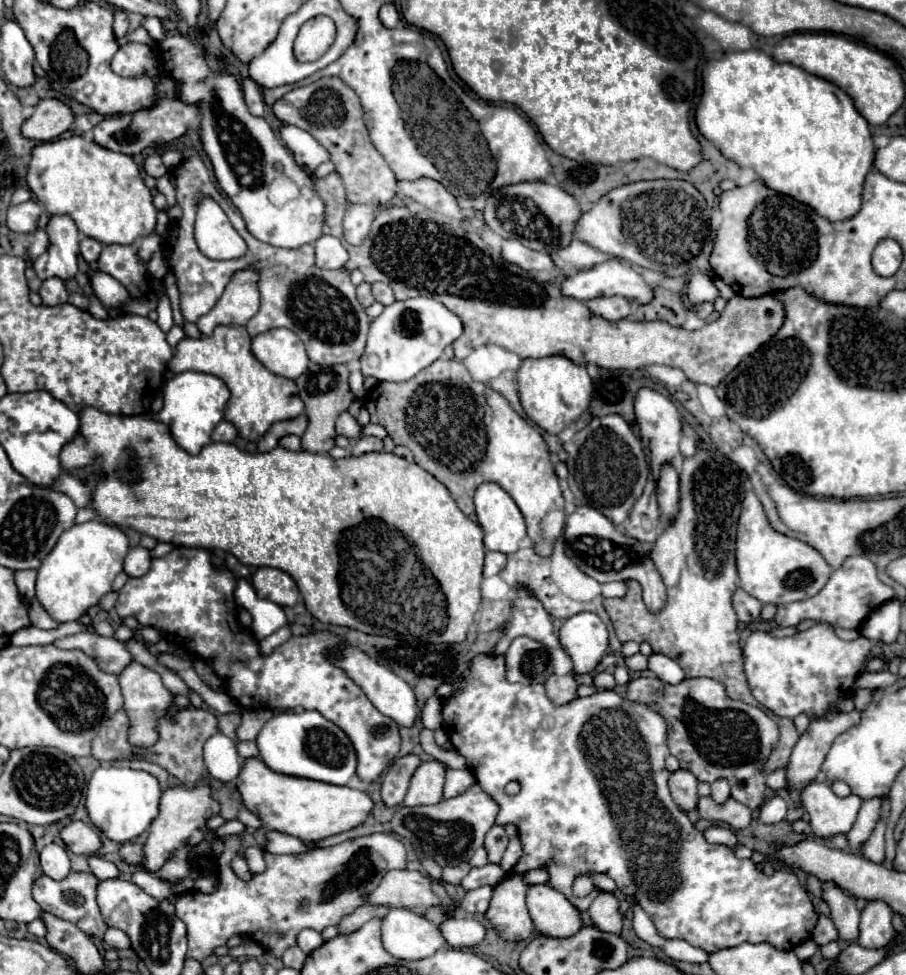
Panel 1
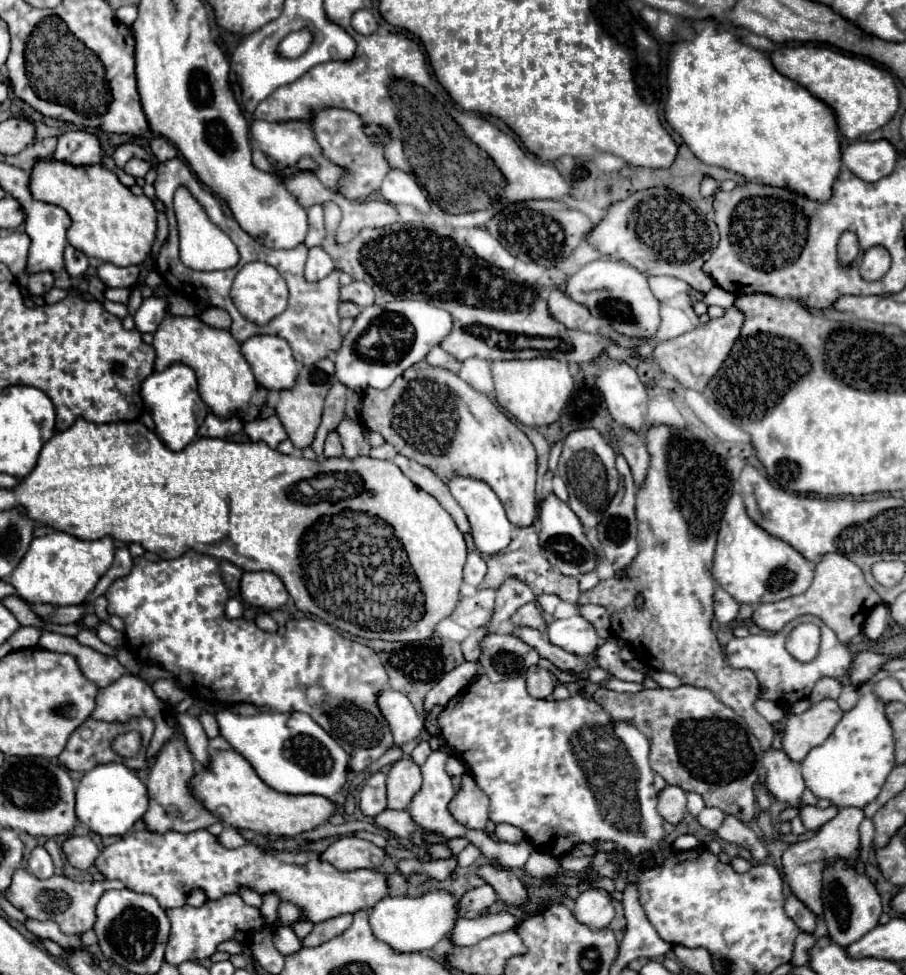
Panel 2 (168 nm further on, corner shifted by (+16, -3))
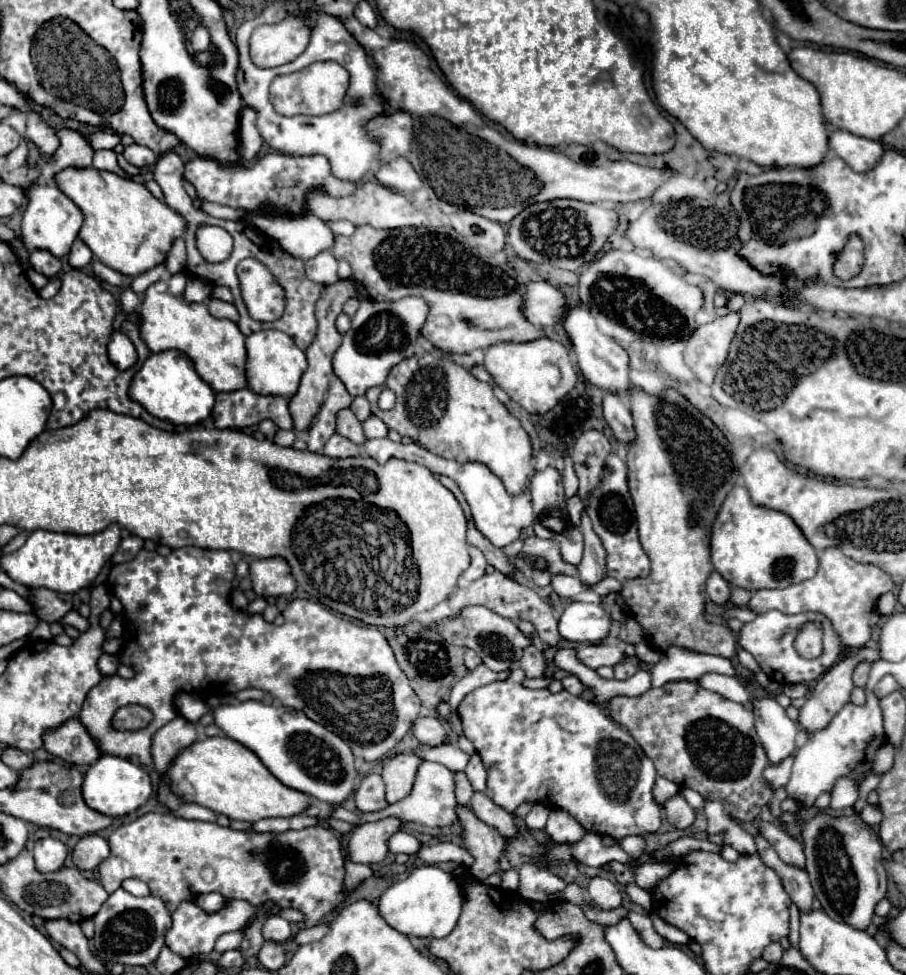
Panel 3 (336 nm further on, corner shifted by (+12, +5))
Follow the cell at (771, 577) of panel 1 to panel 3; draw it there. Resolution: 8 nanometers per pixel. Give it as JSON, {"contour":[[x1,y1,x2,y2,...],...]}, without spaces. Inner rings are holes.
{"contour":[[736,485,722,503,712,527,710,545,716,571,732,587,748,591,784,589,814,577,818,569,818,555,798,525,780,511,754,505,746,487,740,485]]}

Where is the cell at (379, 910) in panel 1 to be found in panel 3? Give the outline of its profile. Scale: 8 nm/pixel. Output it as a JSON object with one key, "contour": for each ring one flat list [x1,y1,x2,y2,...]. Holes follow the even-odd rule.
{"contour":[[320,923,320,925,314,925,314,927,308,927,308,929,298,931,294,939,296,939,298,945,306,945,306,943,320,941,328,931,330,931,330,923]]}

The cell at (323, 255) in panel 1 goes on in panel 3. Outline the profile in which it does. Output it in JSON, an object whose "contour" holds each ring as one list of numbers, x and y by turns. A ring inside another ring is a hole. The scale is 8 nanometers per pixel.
{"contour":[[326,249,326,251,320,251,316,257,308,259,306,263,306,273,308,273,308,279,316,281,316,283,324,283,324,285,332,285,338,275,338,261,334,259,332,251]]}

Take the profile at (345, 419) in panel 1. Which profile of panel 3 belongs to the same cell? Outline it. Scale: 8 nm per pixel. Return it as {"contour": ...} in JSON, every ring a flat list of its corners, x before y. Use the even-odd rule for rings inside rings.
{"contour":[[334,433,334,435,326,441,322,453,328,455,328,457,334,457,334,459,336,459,336,457,356,457,356,455,360,455,360,447,352,445,352,441,348,441,346,437]]}

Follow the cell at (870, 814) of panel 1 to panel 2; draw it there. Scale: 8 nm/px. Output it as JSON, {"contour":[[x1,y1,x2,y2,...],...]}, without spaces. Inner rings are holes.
{"contour":[[842,807,838,809,838,815,834,819,830,819,812,839,808,841,800,841,790,845,784,855,782,855,782,871,784,877,792,889,792,893,804,903,808,905,808,909,816,915,822,915,822,899,820,899,820,891,822,891,822,871,826,867,826,863,842,857,850,863,856,861,858,857,858,847,860,847,860,837,858,837,858,825,862,823,864,813,858,807]]}

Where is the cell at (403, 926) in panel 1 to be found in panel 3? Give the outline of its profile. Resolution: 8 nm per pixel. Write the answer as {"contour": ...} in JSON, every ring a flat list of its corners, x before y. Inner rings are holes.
{"contour":[[422,865,414,869,404,881,394,883,382,893,378,911,382,919,402,935,436,939,436,937,446,937,454,929,462,913,462,905,464,905,462,885,440,867]]}

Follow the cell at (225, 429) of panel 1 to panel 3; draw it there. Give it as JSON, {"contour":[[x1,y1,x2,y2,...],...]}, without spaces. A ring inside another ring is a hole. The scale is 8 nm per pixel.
{"contour":[[250,389,218,393,212,419,218,429,244,429,264,419,272,419,280,429,292,429,288,401,284,397,258,395]]}

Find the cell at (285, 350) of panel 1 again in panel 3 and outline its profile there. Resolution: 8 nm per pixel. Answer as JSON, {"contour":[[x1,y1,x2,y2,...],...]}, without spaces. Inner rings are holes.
{"contour":[[268,329,268,331,258,331,246,337,246,351,248,351,248,387,254,393,260,395,282,395,290,397,296,393,300,385,300,377,304,369,308,367,304,351,292,341,282,331]]}

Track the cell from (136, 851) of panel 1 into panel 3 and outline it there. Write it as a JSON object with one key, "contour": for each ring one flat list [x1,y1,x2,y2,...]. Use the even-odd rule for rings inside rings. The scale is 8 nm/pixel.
{"contour":[[146,813,130,823,124,823,120,825,108,839,110,843,110,855,108,859,104,859,98,867,98,873,100,873,100,883,104,885,104,889,108,889,108,893,116,891,120,887,120,883,128,877,136,877,136,879,142,879,148,883,150,887,150,893,160,897,170,911,174,911,182,901,186,899,194,899,196,895,200,893,220,893,224,895,226,899,246,899,248,903,252,905,262,905,264,901,272,901,280,907,292,907,292,909,298,909,304,913,304,923,306,927,314,927,318,925,326,915,330,915,346,897,348,893,344,891,344,859,340,855,340,841,336,837,336,833,332,833,330,829,322,827,322,825,314,825,314,827,306,827,306,829,300,829,300,831,284,831,284,833,256,833,256,831,234,831,230,827,220,827,218,823,204,823,204,821,186,821,186,819,180,819,180,817,172,817,170,813]]}

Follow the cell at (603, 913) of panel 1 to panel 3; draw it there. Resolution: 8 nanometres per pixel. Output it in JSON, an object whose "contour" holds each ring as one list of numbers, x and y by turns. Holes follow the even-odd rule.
{"contour":[[594,877,594,879,590,879,586,891,588,891,590,901,600,909,614,909,614,907,620,907,620,903,622,903,620,887,610,879]]}

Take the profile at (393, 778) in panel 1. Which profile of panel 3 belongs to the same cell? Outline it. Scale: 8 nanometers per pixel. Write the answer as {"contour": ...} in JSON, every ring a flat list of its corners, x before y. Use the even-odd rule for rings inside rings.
{"contour":[[370,773,362,779,358,791,356,791,356,807,360,811,380,811,384,809,386,797,384,797,384,779,378,773]]}

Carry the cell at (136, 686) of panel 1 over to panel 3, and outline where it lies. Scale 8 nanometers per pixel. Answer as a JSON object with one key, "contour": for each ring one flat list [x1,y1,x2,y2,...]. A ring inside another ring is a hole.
{"contour":[[192,545,174,549,166,557,158,555,156,551,142,549,138,553,138,559,134,557,124,565,112,567,108,583,112,587,112,593,124,605,128,625,126,655,122,657,124,663,136,671,136,677,104,677,96,687,90,689,82,705,80,721,96,739,100,751,126,759,138,757,142,765,150,765,152,737,162,725,177,716,174,700,176,693,180,691,198,691,204,698,215,693,216,696,235,694,248,687,268,691,284,707,304,711,316,723,332,729,332,733,342,737,350,745,352,753,364,761,380,759,410,731,412,721,420,713,420,699,408,685,406,675,398,669,394,653,380,629,358,627,338,617,324,605,306,599,294,599,286,607,284,625,268,623,262,615,238,611,226,601,224,585,232,583,222,575,234,575,234,561,230,559,230,553,200,549],[130,703,148,707,154,713,154,721,146,729,134,733,112,729,112,715,116,713,116,709]]}

